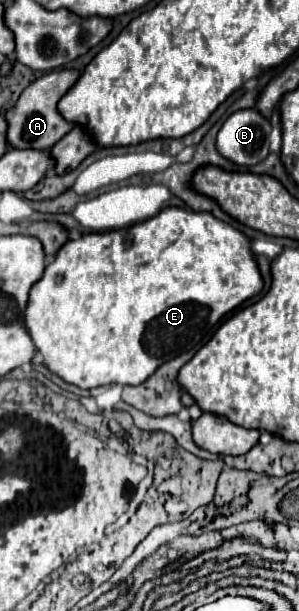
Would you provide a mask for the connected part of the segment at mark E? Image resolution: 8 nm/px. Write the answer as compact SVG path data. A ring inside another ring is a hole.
M166 207L152 219L130 225L126 229L104 231L104 233L86 233L80 239L68 241L56 253L54 263L50 263L46 267L44 277L32 287L24 317L26 317L28 333L34 339L36 349L44 355L44 365L52 373L62 377L66 383L78 385L80 389L92 389L92 387L100 387L100 385L108 385L108 383L136 385L136 383L144 383L144 379L148 379L148 375L152 375L152 371L156 371L156 367L160 367L160 363L166 363L168 359L174 359L176 355L182 355L190 349L196 349L196 347L208 343L208 339L212 339L212 335L216 333L222 317L228 315L230 311L234 311L236 307L240 307L246 299L258 295L262 291L262 287L264 287L264 279L260 275L254 253L250 249L250 239L240 229L234 229L232 225L212 217L210 213L190 211L190 209L182 209L182 207Z

